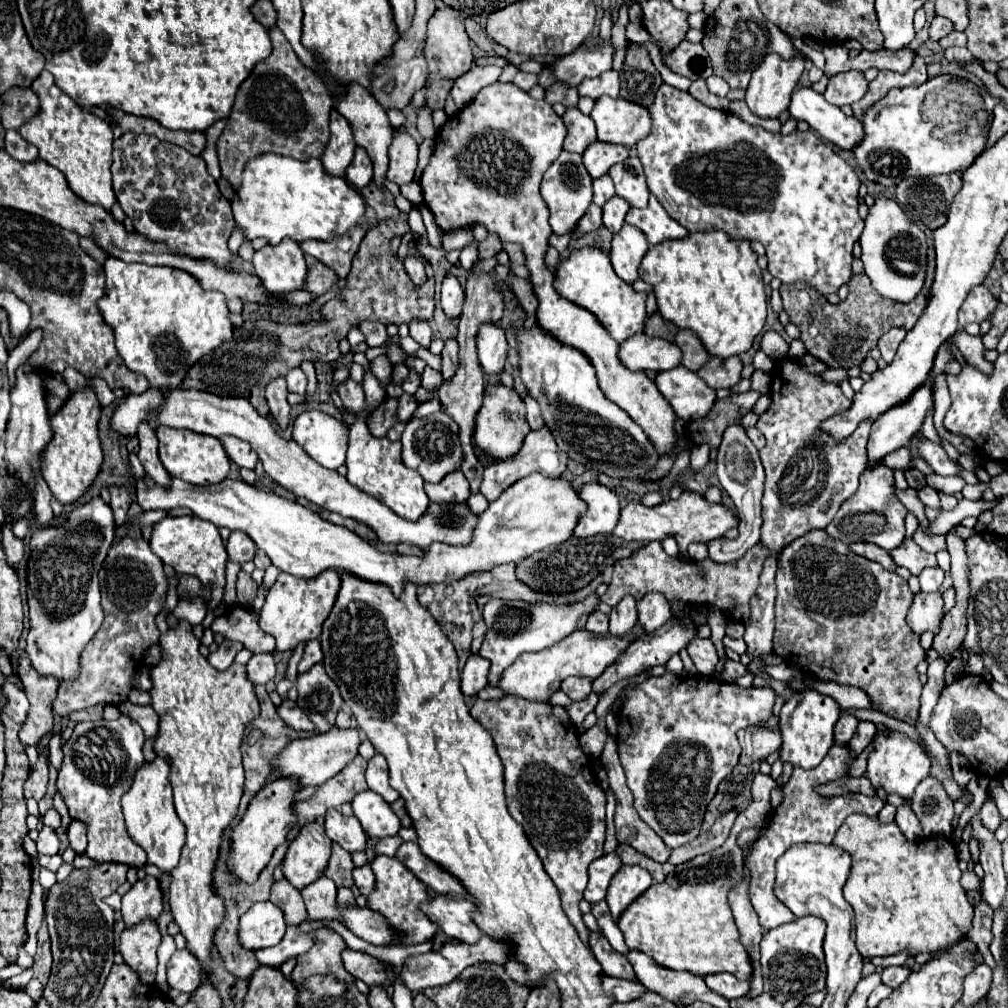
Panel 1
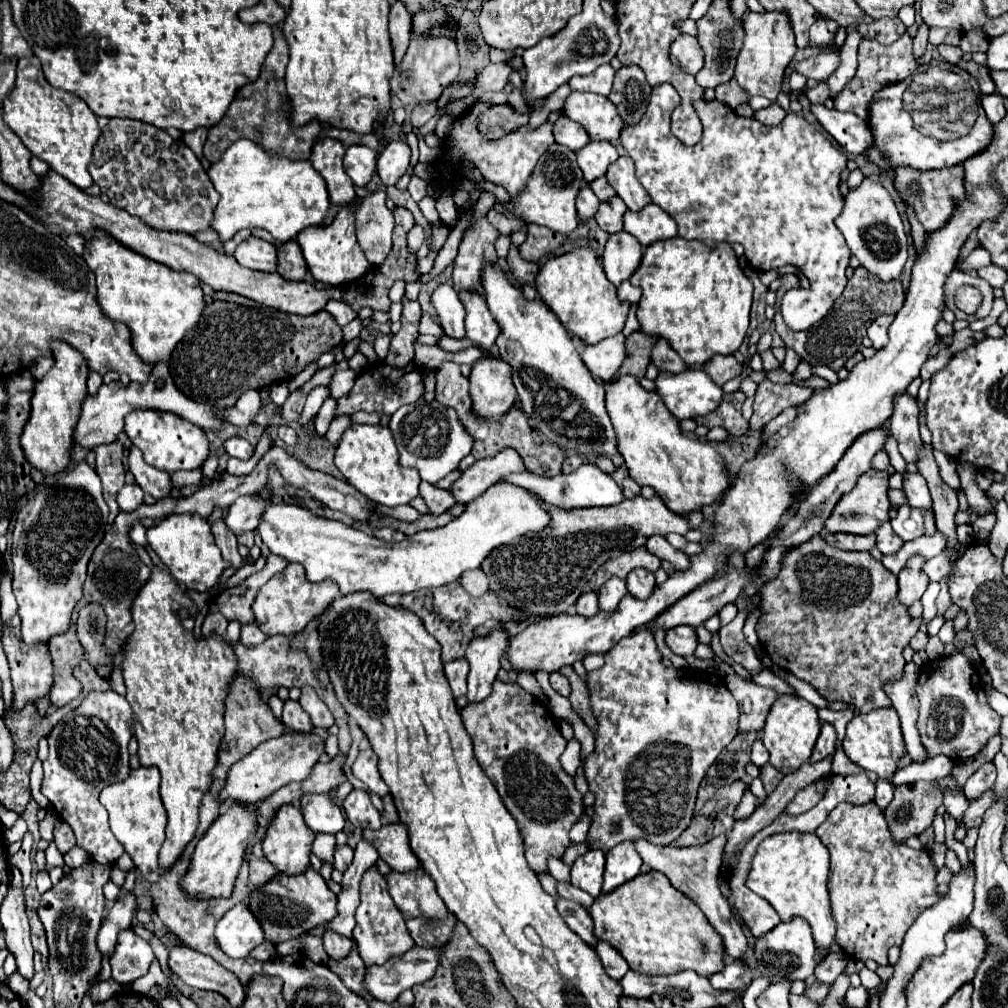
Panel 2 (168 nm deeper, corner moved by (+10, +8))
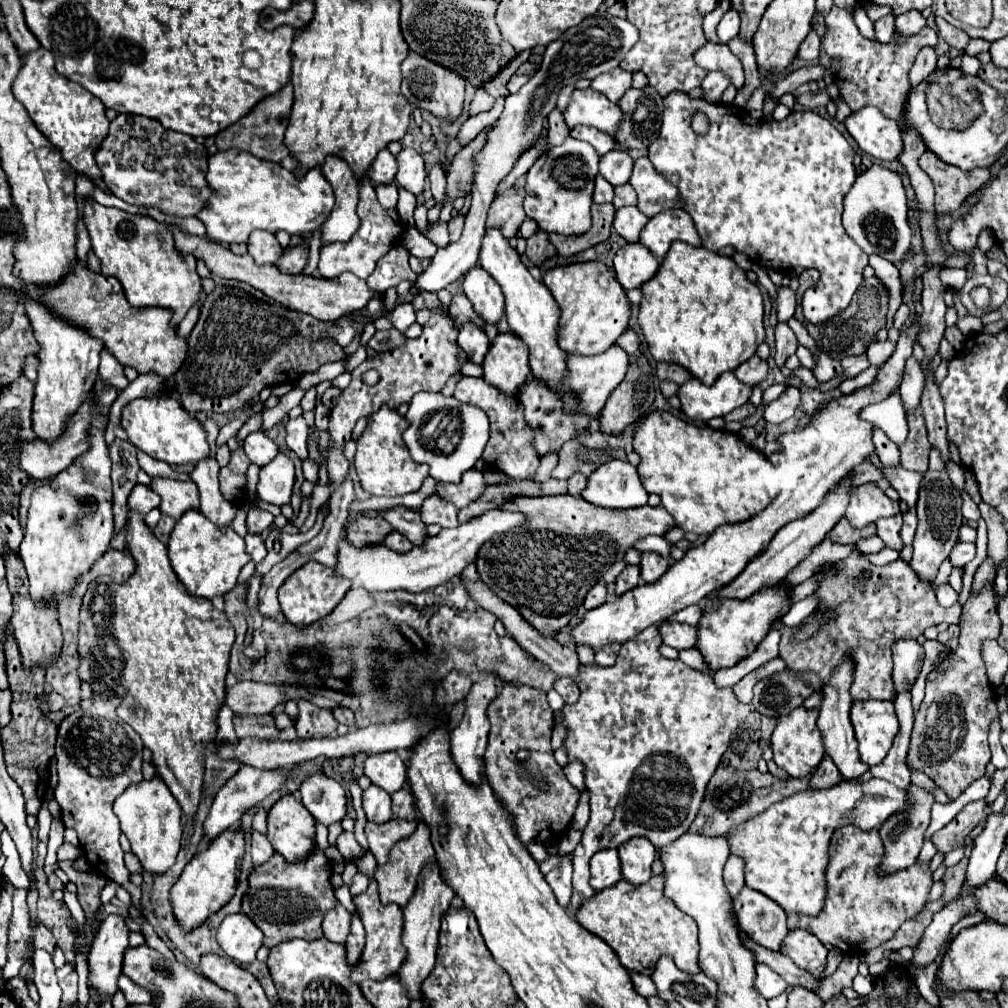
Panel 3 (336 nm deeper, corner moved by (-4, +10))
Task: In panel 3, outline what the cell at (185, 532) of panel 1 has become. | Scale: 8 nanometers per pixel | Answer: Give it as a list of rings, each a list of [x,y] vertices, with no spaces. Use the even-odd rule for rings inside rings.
[[[186,511],[174,525],[174,531],[168,541],[170,565],[194,597],[222,597],[232,591],[238,583],[240,569],[250,561],[250,555],[244,551],[244,539],[230,527],[218,527],[208,521],[200,511]]]

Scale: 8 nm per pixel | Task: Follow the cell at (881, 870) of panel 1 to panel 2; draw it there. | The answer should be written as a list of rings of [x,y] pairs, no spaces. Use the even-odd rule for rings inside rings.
[[[840,803],[832,809],[828,819],[816,829],[816,835],[826,843],[830,849],[830,903],[832,913],[836,915],[838,931],[836,941],[842,945],[848,957],[858,961],[874,959],[878,965],[888,965],[888,949],[894,945],[902,945],[904,935],[908,927],[916,921],[916,917],[936,905],[942,895],[938,893],[936,883],[936,867],[932,863],[932,857],[926,849],[918,851],[908,847],[906,843],[896,843],[890,827],[886,823],[884,811],[876,807],[876,803],[866,805],[852,805],[852,803]]]

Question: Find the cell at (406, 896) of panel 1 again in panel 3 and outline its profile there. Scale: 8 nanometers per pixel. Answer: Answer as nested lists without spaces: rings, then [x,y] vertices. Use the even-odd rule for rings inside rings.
[[[374,879],[370,881],[368,889],[354,897],[354,905],[358,909],[358,915],[366,929],[366,945],[362,951],[360,961],[352,969],[352,981],[362,983],[366,979],[372,981],[384,981],[392,973],[398,971],[398,965],[406,959],[406,949],[400,941],[402,935],[402,909],[398,905],[382,905],[378,901],[378,885],[374,885]]]

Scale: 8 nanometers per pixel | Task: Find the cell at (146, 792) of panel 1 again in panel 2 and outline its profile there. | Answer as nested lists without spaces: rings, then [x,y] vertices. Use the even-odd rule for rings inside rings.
[[[140,767],[132,769],[128,779],[112,783],[104,787],[100,793],[100,803],[110,813],[110,829],[116,839],[124,845],[126,853],[132,857],[136,869],[150,881],[156,883],[160,879],[158,873],[158,853],[166,839],[166,811],[160,799],[160,771],[158,767]]]

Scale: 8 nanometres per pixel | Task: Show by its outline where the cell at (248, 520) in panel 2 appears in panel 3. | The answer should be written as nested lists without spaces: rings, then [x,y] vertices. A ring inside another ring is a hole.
[[[278,453],[268,465],[260,469],[258,479],[258,497],[274,505],[290,503],[290,493],[294,485],[294,465],[292,459],[284,453]]]

